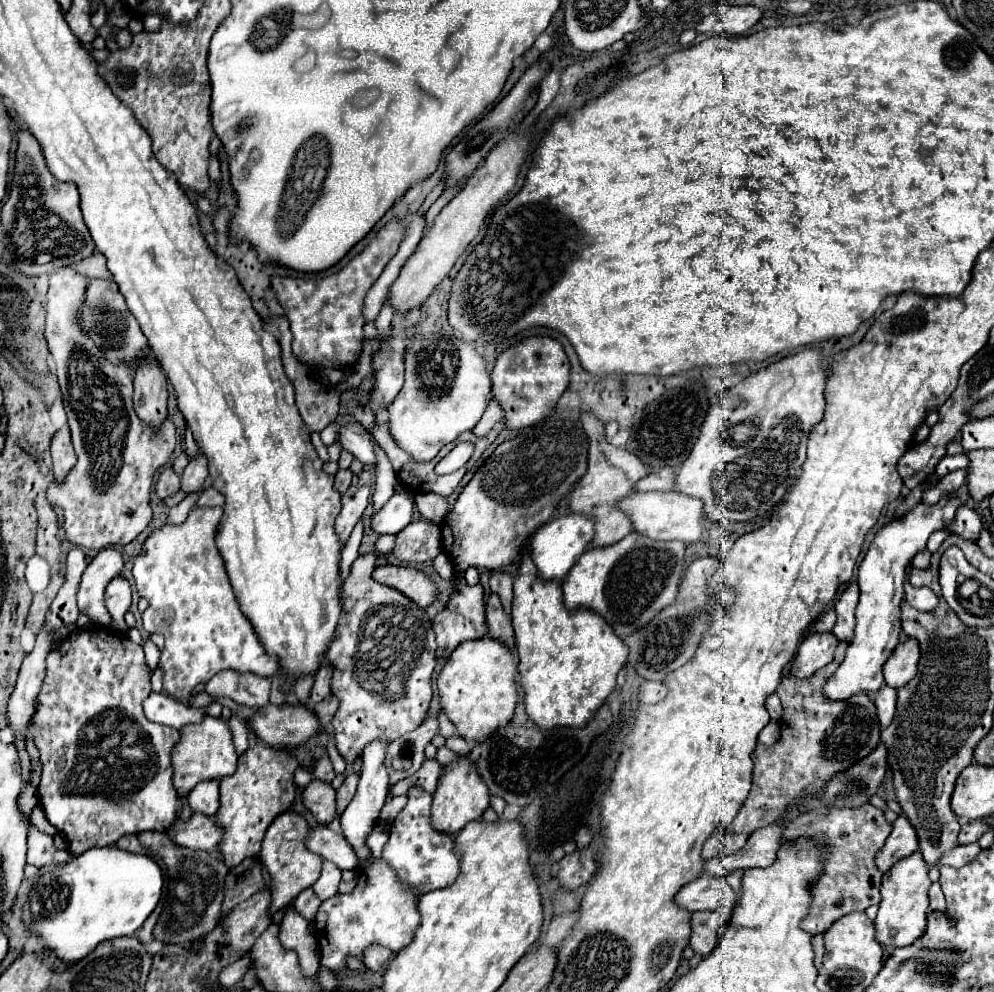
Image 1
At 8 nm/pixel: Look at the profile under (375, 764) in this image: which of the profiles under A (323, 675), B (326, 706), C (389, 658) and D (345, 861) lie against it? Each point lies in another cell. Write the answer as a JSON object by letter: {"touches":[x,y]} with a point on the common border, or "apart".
{"A":"apart","B":"apart","C":{"touches":[373,740]},"D":{"touches":[352,847]}}

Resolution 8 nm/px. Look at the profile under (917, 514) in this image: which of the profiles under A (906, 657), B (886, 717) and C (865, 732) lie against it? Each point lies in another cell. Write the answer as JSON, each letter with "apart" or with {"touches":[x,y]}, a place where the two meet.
{"A":{"touches":[886,661]},"B":{"touches":[878,690]},"C":{"touches":[833,674]}}

